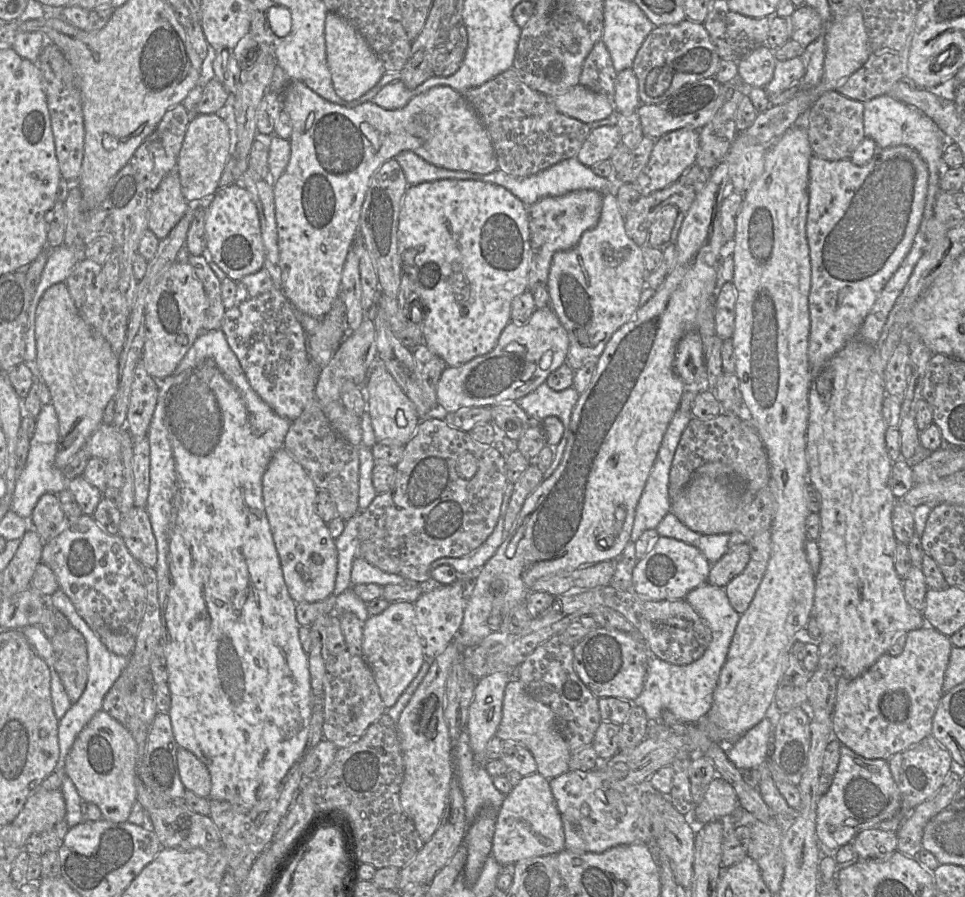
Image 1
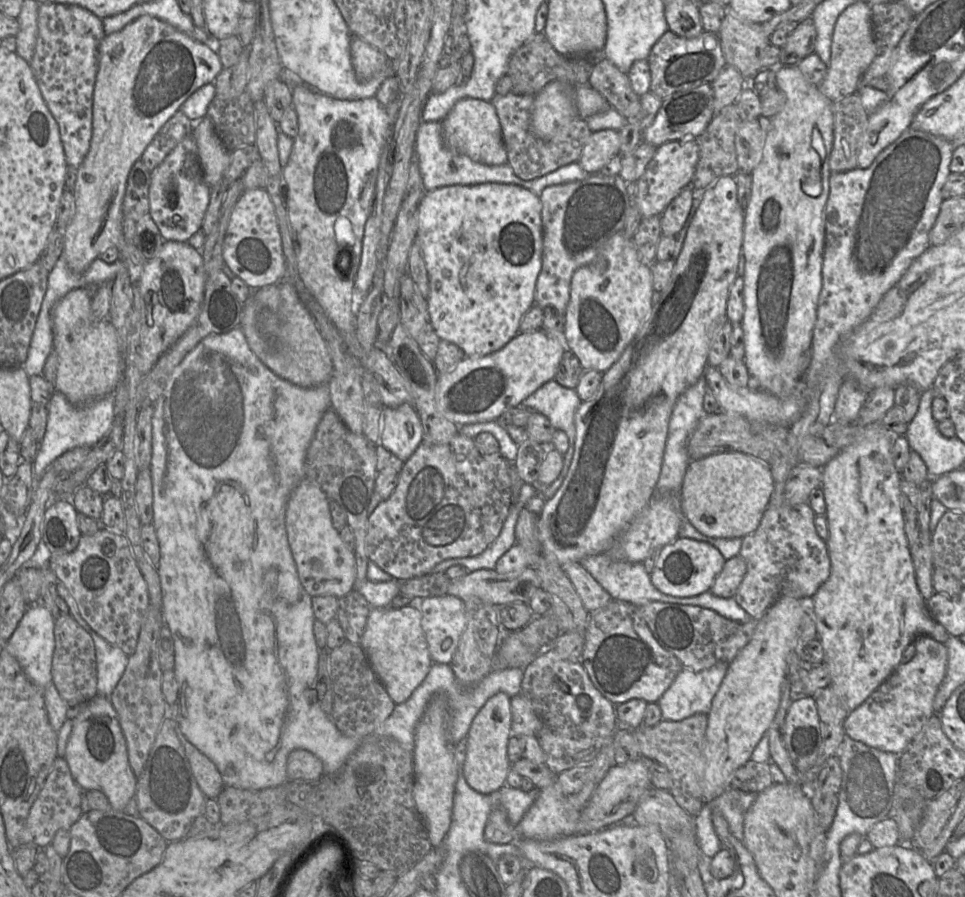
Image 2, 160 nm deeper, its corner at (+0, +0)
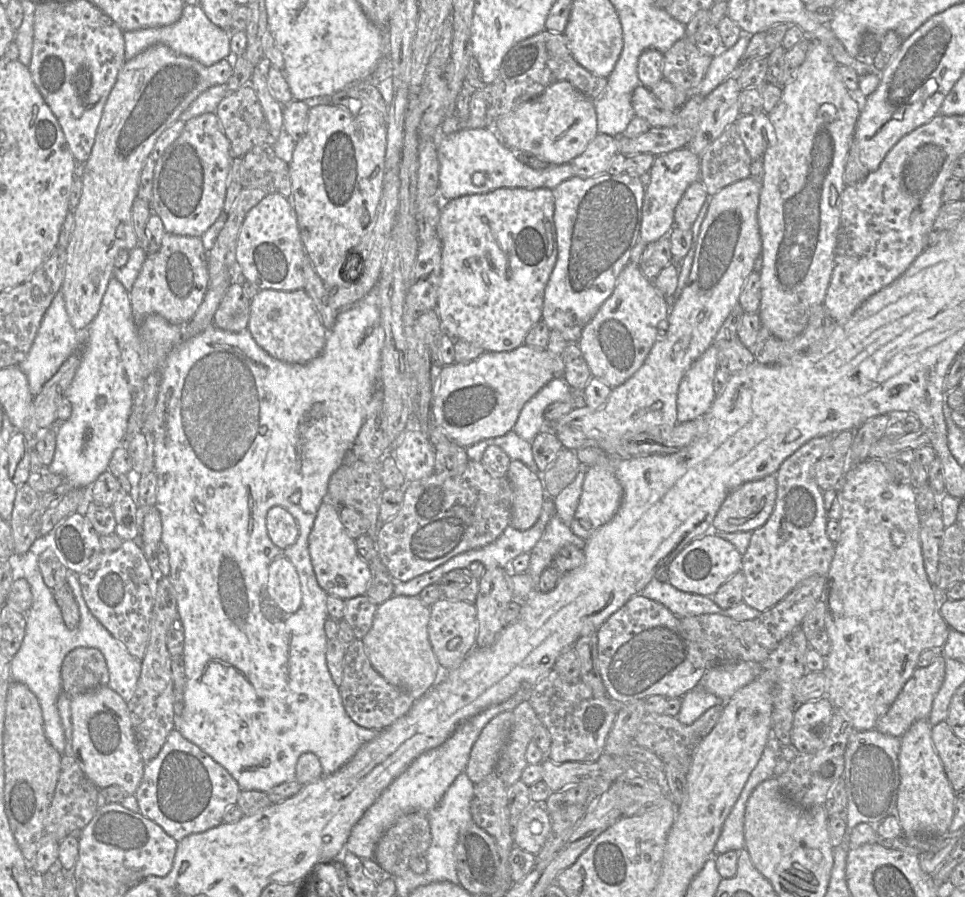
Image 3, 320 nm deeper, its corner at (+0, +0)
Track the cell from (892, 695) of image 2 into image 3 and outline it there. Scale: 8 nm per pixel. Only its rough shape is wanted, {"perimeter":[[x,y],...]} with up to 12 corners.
{"perimeter":[[939,651],[914,670],[874,729],[901,738],[928,718],[944,678]]}

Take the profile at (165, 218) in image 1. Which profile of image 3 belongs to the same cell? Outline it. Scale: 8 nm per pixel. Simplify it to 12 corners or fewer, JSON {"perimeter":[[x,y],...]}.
{"perimeter":[[215,112],[156,161],[151,209],[168,234],[218,219],[233,162]]}

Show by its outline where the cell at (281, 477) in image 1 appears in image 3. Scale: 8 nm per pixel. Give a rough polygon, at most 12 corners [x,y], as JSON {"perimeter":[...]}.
{"perimeter":[[328,493],[308,539],[320,587],[365,595],[369,564]]}

